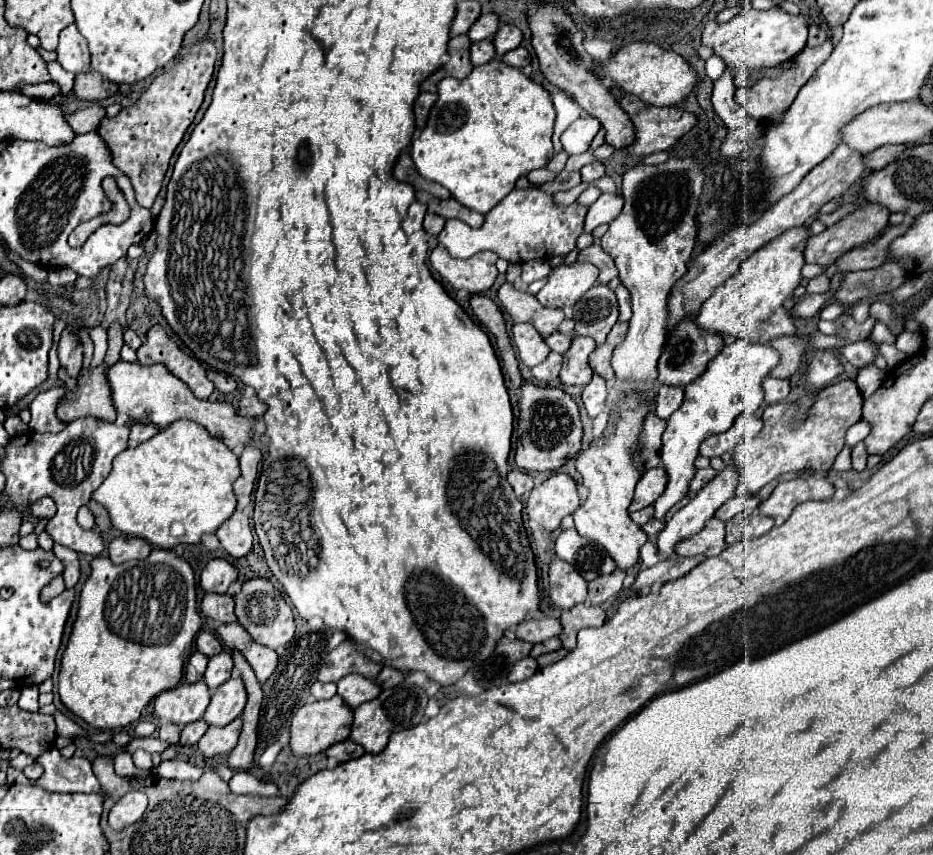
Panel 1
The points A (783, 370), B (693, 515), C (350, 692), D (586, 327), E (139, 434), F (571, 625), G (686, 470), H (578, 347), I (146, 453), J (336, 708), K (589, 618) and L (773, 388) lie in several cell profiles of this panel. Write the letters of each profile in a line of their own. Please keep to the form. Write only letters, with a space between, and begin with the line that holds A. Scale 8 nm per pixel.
A
B
C
D
E
F K
G
H
I
J
L

